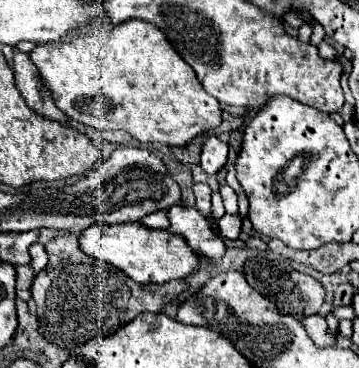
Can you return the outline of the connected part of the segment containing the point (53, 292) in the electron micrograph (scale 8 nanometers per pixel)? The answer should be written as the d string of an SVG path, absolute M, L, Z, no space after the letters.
M70 232L52 238L44 248L50 260L46 268L36 274L30 290L38 308L40 332L60 348L76 348L90 338L106 336L140 312L160 312L164 306L174 302L176 296L188 290L184 280L170 280L166 284L136 284L124 272L118 272L118 268L102 264L100 260L94 260L94 256L86 256L78 248L78 236Z

